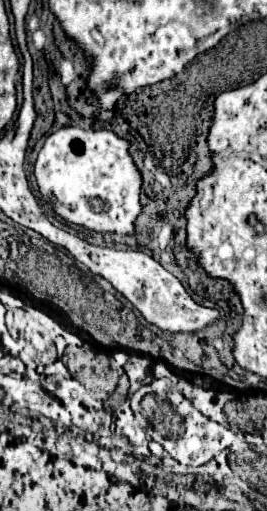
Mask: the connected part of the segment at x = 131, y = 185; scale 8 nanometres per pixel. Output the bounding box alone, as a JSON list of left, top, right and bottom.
[35,126,143,234]

